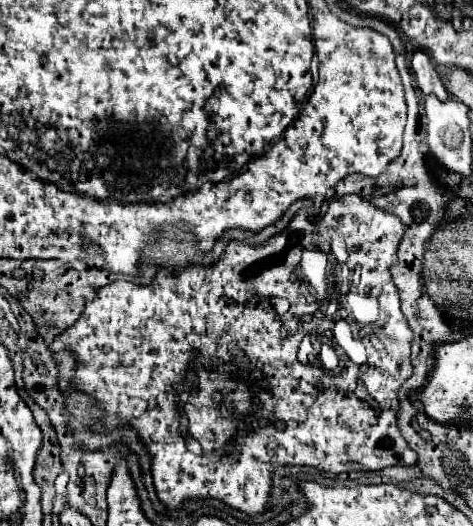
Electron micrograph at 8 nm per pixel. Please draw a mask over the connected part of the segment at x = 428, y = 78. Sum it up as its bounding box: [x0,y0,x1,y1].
[412,50,448,100]

